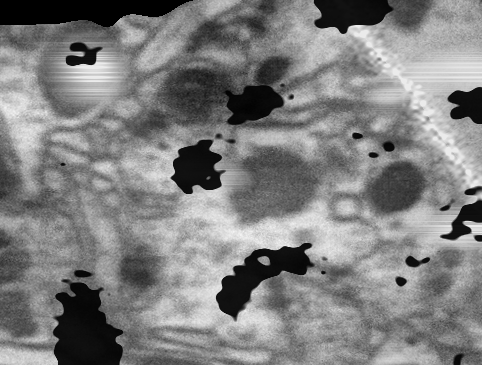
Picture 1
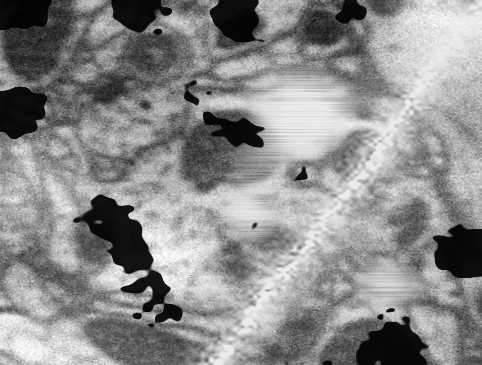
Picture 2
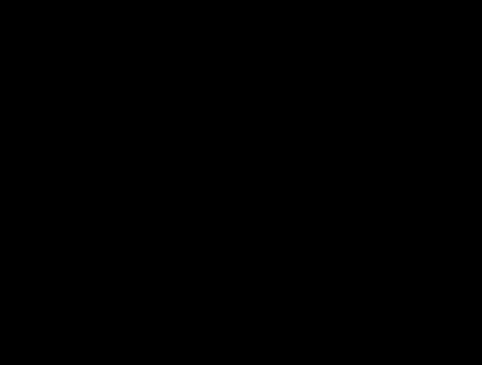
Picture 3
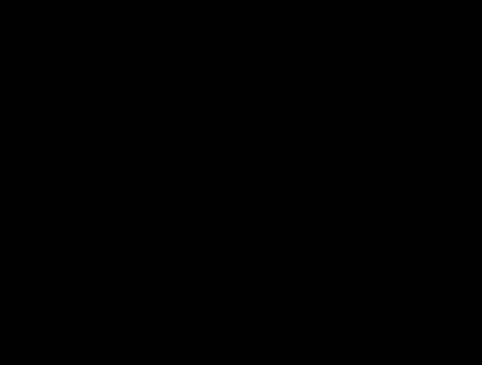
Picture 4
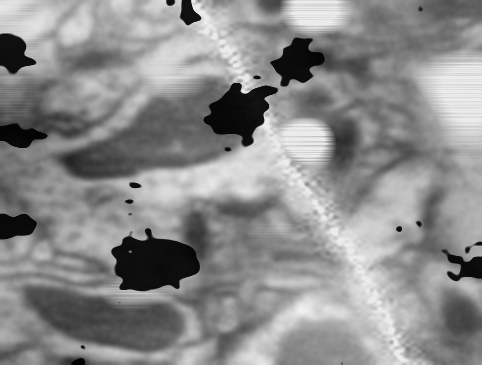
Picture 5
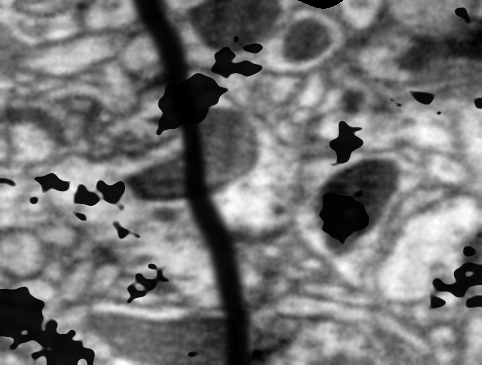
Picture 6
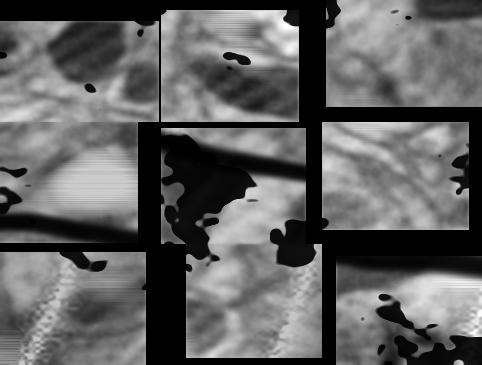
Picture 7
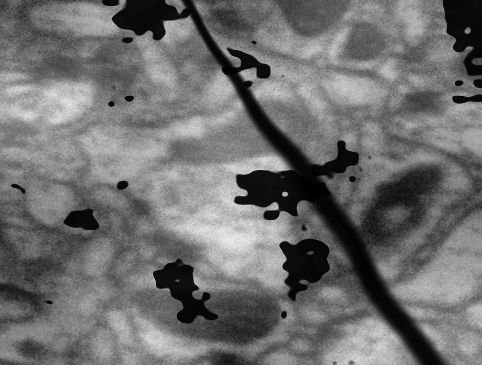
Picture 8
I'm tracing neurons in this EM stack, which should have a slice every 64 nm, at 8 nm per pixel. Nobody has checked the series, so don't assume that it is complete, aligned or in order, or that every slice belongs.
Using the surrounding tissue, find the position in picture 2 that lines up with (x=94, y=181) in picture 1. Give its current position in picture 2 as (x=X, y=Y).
(x=52, y=144)

